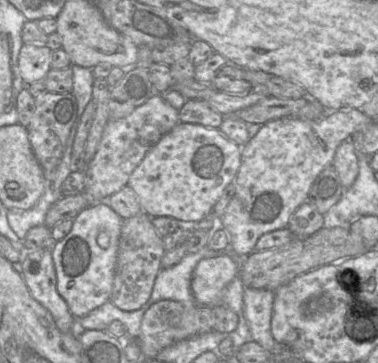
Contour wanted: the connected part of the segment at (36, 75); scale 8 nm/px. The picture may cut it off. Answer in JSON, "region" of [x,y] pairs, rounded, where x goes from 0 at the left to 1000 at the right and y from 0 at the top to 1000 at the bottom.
{"region":[[[61,121],[48,182],[66,231],[111,220],[135,193],[138,138],[114,121]]]}

